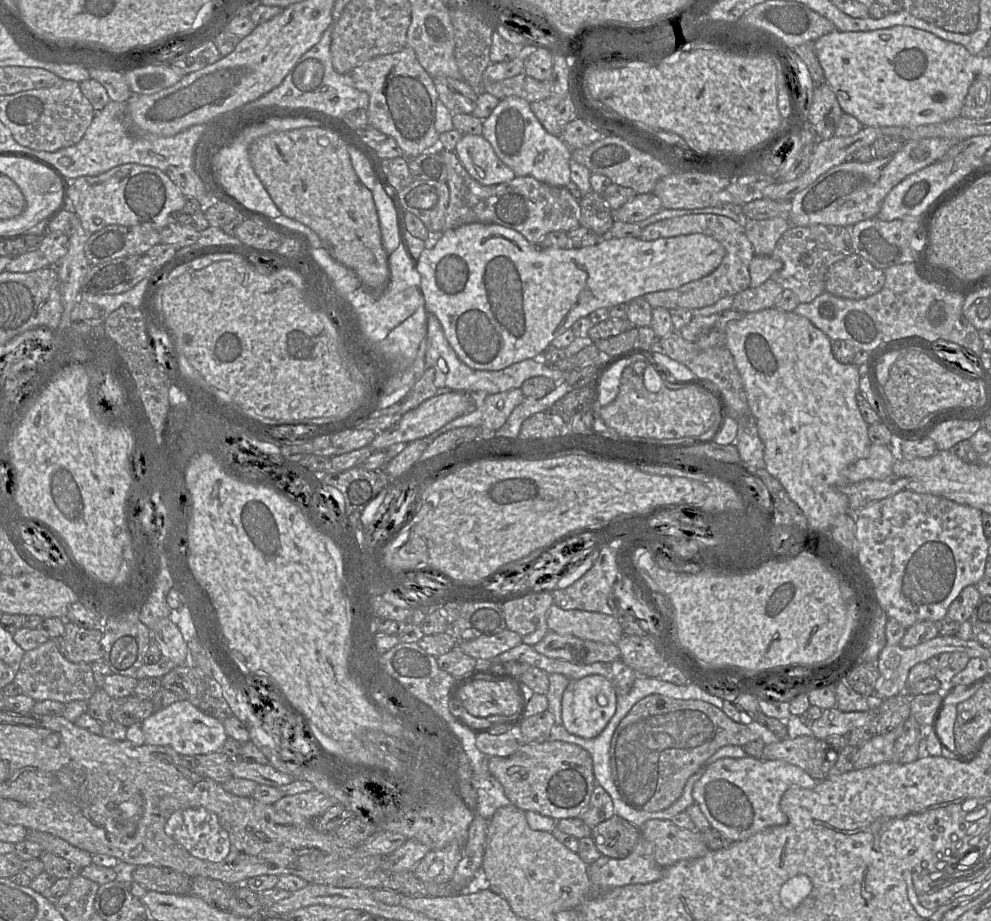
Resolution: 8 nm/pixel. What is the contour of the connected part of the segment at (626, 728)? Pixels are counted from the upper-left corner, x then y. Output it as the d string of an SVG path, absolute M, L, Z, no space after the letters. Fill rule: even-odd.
M651 694L631 708L614 732L611 741L614 785L630 807L646 812L662 811L681 797L687 780L722 747L742 747L753 741L768 745L780 740L761 723L735 722L711 703Z

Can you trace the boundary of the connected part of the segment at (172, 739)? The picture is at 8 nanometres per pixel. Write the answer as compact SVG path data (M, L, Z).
M179 699L163 709L156 710L140 725L145 744L169 746L181 756L206 755L221 751L228 739L222 721L205 714L186 699Z

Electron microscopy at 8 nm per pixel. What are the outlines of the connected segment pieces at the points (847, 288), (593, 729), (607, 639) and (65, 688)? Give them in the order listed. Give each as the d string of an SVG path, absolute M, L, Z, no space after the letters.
M853 253L832 264L826 273L826 291L842 298L864 299L885 284L884 270Z
M589 675L579 680L570 680L562 697L562 723L573 735L584 739L595 738L606 727L616 708L616 691L604 676Z
M554 603L547 611L550 631L559 635L572 635L584 640L616 644L623 629L613 616L582 610L563 610Z
M52 639L25 652L14 678L14 684L22 694L36 702L54 700L63 704L72 701L88 701L98 689L91 664L68 661L60 650L58 640Z

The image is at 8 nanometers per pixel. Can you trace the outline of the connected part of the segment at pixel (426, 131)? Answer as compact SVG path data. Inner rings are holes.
M411 47L373 57L355 67L350 76L355 87L369 95L368 123L396 140L403 153L401 157L414 159L440 144L435 128L438 93L433 78L421 66Z

